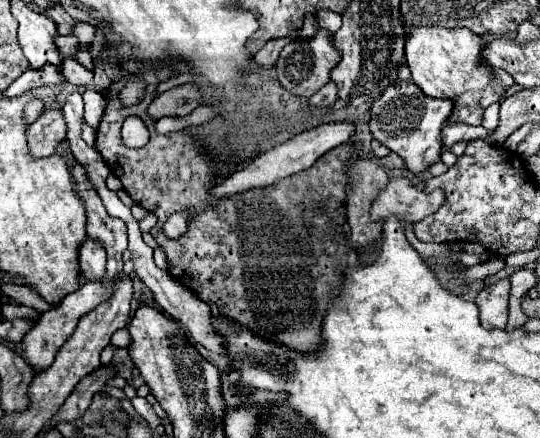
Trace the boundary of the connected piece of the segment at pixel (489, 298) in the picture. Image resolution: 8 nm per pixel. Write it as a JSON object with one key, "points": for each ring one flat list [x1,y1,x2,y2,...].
{"points":[[502,278,496,284,486,286,476,296,476,304,480,308,480,322,484,328,504,328,508,320,508,296,510,278]]}

